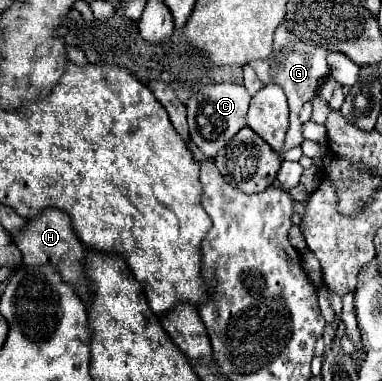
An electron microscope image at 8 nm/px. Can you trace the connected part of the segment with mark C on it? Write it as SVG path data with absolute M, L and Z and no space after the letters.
M210 83L188 99L186 113L188 113L190 135L206 157L214 159L216 153L222 147L226 147L226 143L240 131L240 127L246 125L248 103L250 103L248 91L244 89L244 85L236 83Z

